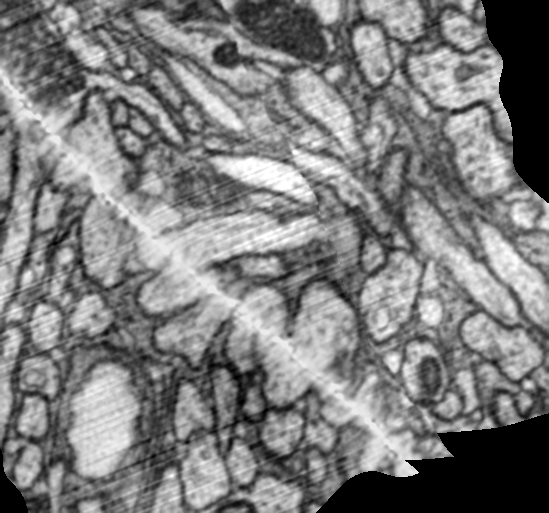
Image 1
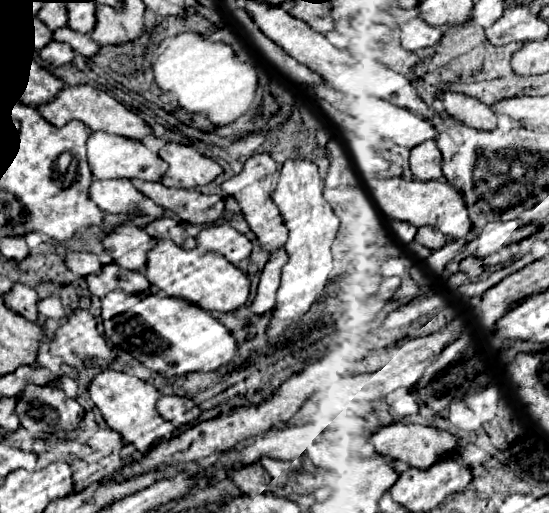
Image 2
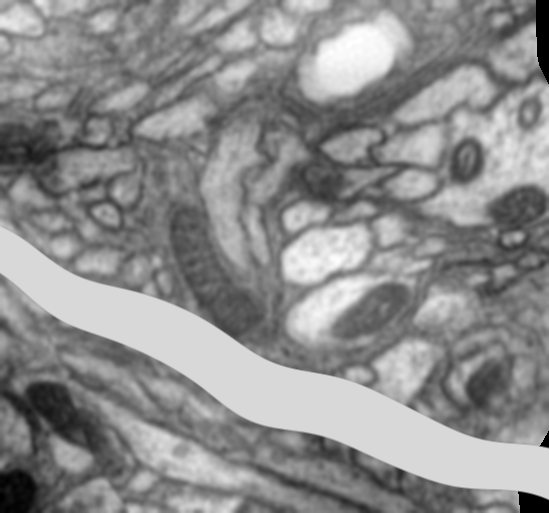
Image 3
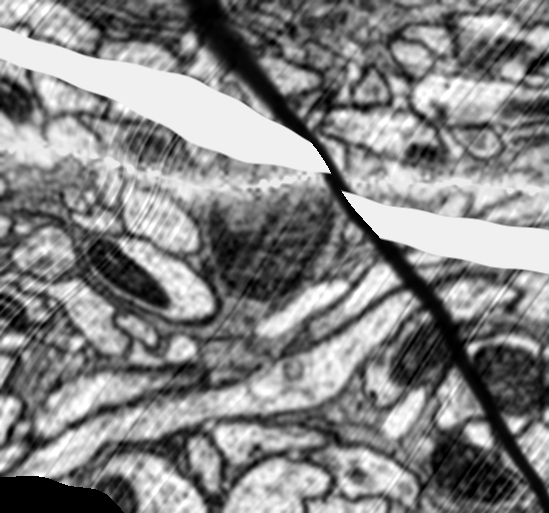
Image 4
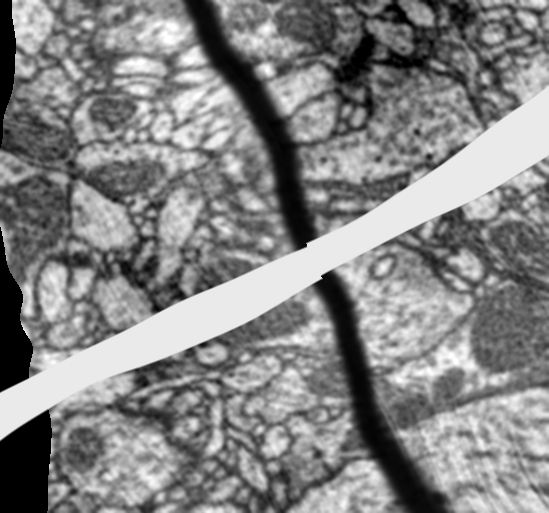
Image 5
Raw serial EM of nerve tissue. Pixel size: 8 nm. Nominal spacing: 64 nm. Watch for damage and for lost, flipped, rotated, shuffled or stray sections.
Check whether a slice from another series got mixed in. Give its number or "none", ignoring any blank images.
5

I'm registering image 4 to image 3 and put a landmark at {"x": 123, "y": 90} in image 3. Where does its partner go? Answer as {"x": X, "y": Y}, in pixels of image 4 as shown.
{"x": 335, "y": 33}

